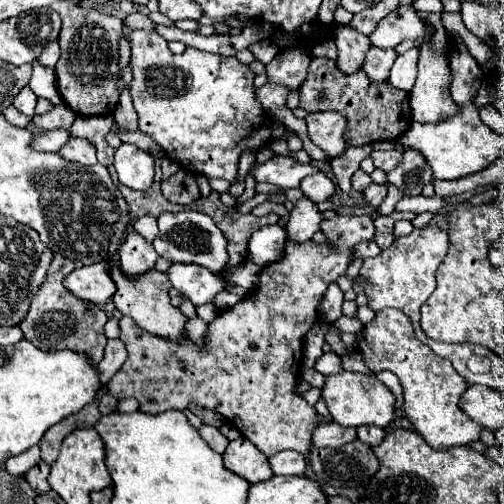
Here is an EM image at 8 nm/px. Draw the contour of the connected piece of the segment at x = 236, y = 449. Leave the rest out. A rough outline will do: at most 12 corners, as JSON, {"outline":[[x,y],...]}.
{"outline":[[246,438],[232,440],[224,466],[258,484],[274,476],[268,458]]}

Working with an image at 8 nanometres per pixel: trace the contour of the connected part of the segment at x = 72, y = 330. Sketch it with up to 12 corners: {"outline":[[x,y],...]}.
{"outline":[[54,254],[20,322],[44,350],[98,364],[108,316],[62,286],[74,262]]}

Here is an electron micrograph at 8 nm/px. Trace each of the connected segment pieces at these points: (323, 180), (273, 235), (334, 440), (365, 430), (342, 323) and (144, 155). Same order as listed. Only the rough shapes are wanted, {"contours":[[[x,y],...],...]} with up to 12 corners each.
{"contours":[[[326,174],[304,178],[300,190],[318,204],[336,192]],[[278,224],[258,228],[248,258],[264,268],[284,252]],[[336,422],[320,424],[312,442],[316,448],[340,448],[356,440],[356,428]],[[360,426],[358,440],[378,446],[386,432],[376,426]],[[340,316],[334,322],[342,332],[358,334],[364,324],[358,318]],[[134,144],[114,156],[120,184],[146,190],[154,156]]]}

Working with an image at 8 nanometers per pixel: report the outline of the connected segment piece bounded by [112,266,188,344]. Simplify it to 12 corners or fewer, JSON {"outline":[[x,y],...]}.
{"outline":[[166,272],[124,278],[116,308],[158,338],[182,344],[188,318],[172,306]]}

